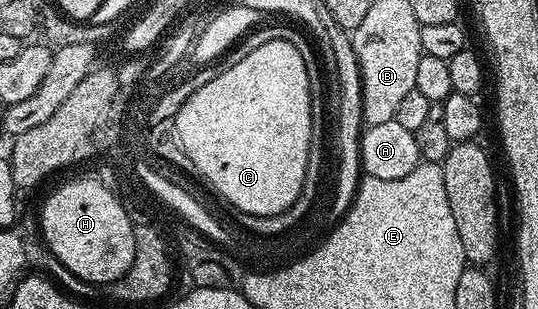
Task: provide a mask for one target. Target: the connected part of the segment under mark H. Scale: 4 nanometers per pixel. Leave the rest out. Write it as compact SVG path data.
M73 182L73 187L58 185L50 192L41 206L41 220L39 219L39 233L51 254L54 254L66 268L90 284L117 282L129 271L135 260L135 232L134 219L129 219L130 211L120 202L114 201L105 194L105 190L89 186L86 182Z

